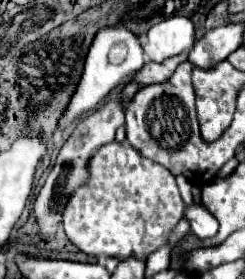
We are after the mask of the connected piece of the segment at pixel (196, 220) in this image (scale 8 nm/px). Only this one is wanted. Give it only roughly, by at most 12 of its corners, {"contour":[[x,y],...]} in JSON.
{"contour":[[202,205],[186,207],[186,219],[198,239],[212,239],[218,221]]}

